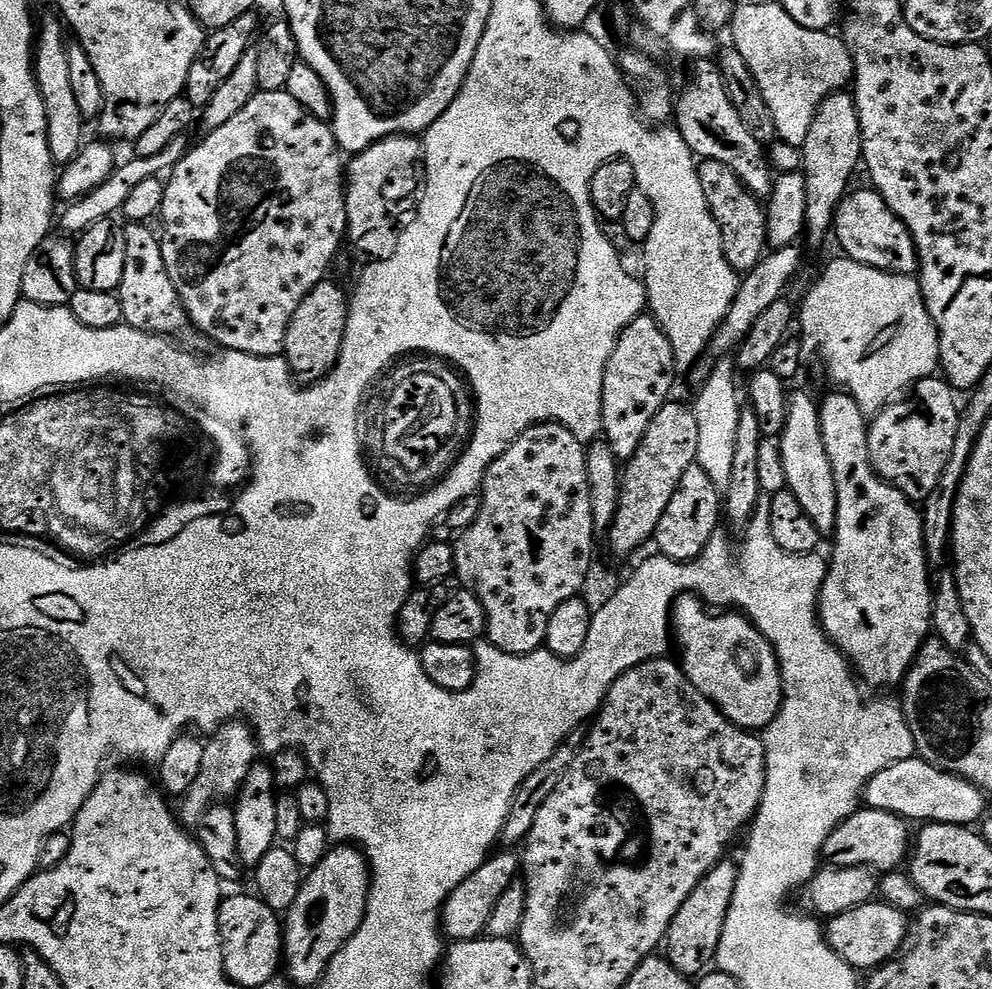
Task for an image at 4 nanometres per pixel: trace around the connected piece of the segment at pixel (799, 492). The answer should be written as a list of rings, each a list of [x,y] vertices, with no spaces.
[[[804,392],[788,396],[788,410],[782,425],[784,437],[778,443],[782,454],[782,466],[786,470],[787,491],[802,502],[802,510],[822,534],[835,533],[839,518],[839,502],[834,482],[834,470],[826,454],[824,439],[820,433],[820,410],[817,401],[812,401]]]

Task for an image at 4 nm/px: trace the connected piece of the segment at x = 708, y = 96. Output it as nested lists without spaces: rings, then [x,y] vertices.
[[[699,60],[695,61],[695,63],[697,62],[696,69],[692,72],[692,92],[688,92],[684,96],[684,112],[677,111],[675,113],[675,127],[690,146],[690,150],[695,152],[701,161],[713,160],[725,164],[755,196],[767,198],[772,192],[774,172],[770,167],[765,145],[758,143],[750,134],[750,130],[746,128],[746,122],[742,122],[742,118],[728,93],[728,83],[724,81],[724,76],[720,73],[719,63],[712,61],[711,64],[708,60]]]

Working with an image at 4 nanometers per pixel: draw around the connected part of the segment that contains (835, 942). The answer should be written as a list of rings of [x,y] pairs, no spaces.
[[[883,902],[863,904],[840,916],[831,917],[826,924],[828,945],[850,965],[863,970],[875,970],[897,959],[896,951],[904,944],[904,939],[910,936],[910,920],[903,912],[889,907]]]

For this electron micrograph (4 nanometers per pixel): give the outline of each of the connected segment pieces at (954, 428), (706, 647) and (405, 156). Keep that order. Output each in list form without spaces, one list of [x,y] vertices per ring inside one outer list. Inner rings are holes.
[[[925,378],[915,385],[916,404],[907,408],[904,404],[893,403],[885,407],[871,421],[868,430],[868,457],[872,460],[872,469],[886,484],[891,484],[904,496],[913,502],[923,502],[929,494],[938,486],[942,478],[943,470],[950,462],[951,452],[954,450],[954,442],[958,435],[958,426],[962,412],[956,409],[956,396],[951,384],[943,379]]]
[[[685,594],[677,598],[672,610],[674,640],[680,643],[684,655],[682,667],[686,678],[737,728],[766,729],[784,706],[780,658],[747,615],[728,610],[720,614],[724,616],[711,616],[707,606],[699,595]]]
[[[392,136],[353,155],[346,168],[347,243],[373,261],[385,260],[396,249],[398,233],[413,219],[424,187],[422,144],[409,136]]]

